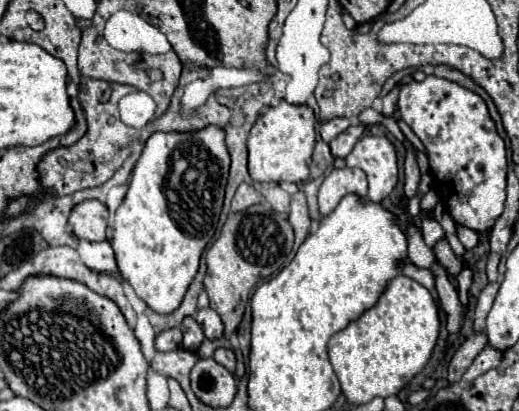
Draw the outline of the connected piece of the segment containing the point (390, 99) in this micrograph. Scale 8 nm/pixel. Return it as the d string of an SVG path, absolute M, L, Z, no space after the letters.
M396 83L396 87L384 97L384 109L382 109L382 113L384 115L392 115L394 113L394 107L396 107L396 101L398 101L398 93L400 93L400 83Z

